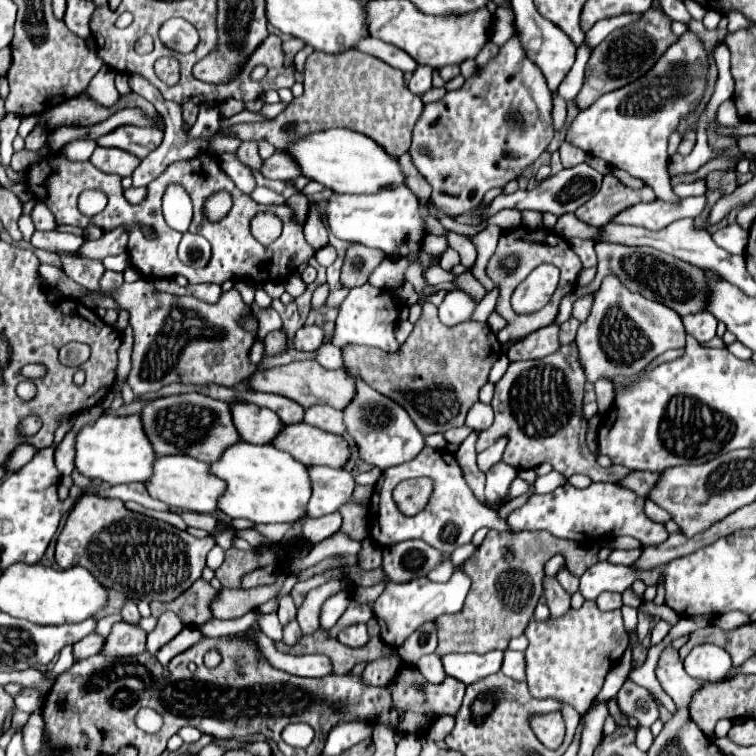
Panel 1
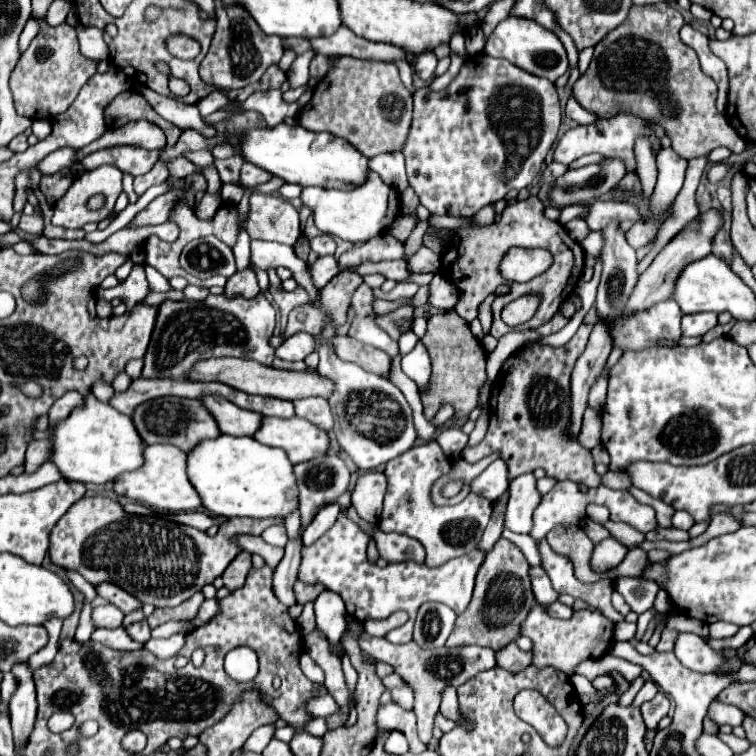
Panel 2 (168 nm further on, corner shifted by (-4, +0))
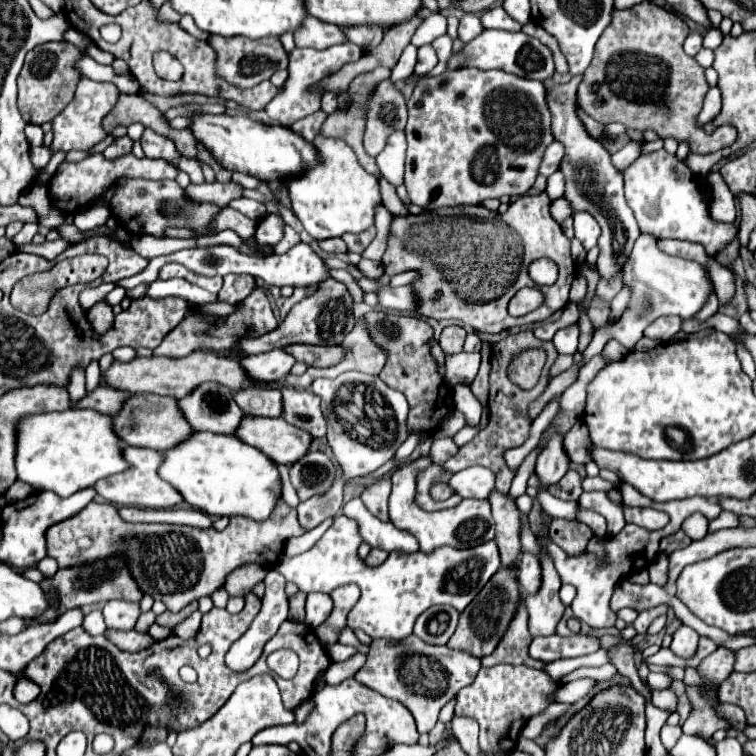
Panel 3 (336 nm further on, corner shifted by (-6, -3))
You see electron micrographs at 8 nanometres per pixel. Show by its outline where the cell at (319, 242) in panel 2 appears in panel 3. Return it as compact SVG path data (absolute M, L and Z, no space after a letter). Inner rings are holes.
M327 239L327 241L321 241L319 247L321 247L325 253L335 253L335 255L347 253L347 245L345 245L343 239Z

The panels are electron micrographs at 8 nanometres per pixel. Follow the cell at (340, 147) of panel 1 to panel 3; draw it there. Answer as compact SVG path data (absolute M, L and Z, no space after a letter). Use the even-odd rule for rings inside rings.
M193 113L189 115L189 119L189 129L195 135L197 143L203 145L217 159L217 163L229 171L247 173L261 181L273 181L299 175L317 163L317 151L313 149L313 145L287 127L257 123L245 115L233 117Z

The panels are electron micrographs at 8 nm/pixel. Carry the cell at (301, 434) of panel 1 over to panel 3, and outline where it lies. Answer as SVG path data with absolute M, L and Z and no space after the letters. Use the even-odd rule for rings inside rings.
M245 415L241 419L235 437L263 451L277 465L293 465L307 453L313 441L307 431L291 427L283 417L267 419L253 415Z

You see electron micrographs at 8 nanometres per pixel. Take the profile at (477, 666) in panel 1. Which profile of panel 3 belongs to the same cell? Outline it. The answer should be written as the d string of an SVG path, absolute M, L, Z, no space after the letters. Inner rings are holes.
M409 635L399 643L389 639L373 639L369 645L367 661L355 673L355 679L361 685L379 691L385 697L401 701L415 717L417 731L427 733L437 723L441 707L453 695L457 695L459 689L471 685L479 669L479 659L465 651L453 651L445 645L429 645L421 641L417 635Z

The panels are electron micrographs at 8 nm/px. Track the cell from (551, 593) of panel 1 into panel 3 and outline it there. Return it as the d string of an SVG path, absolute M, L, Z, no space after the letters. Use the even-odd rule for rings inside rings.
M529 551L521 553L517 579L519 579L519 587L521 587L521 591L525 595L537 593L537 589L541 585L541 565L539 565L539 559L535 555L531 555Z

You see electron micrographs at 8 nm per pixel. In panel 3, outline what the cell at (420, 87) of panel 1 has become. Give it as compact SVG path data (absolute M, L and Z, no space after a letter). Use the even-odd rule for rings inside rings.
M423 45L419 47L419 55L417 55L417 65L415 65L415 75L425 75L429 73L435 65L439 63L437 53L431 45Z

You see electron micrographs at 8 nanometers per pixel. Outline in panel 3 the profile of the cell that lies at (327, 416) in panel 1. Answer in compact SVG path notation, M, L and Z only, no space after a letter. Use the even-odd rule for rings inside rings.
M281 387L283 393L283 419L293 427L301 427L313 439L325 437L327 423L319 407L319 397L311 389L295 389L295 387Z

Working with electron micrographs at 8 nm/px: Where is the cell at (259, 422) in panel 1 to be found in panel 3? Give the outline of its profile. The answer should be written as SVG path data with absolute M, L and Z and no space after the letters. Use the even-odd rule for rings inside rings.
M203 383L177 403L193 431L233 435L243 419L243 411L235 403L231 389L219 383Z

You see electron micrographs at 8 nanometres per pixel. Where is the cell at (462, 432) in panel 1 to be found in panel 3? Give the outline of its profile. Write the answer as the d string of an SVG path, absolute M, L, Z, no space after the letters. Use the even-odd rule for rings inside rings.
M441 437L441 439L433 439L431 451L429 451L429 459L435 465L445 463L451 455L455 455L455 451L459 451L459 447L453 443L453 439L449 437Z

